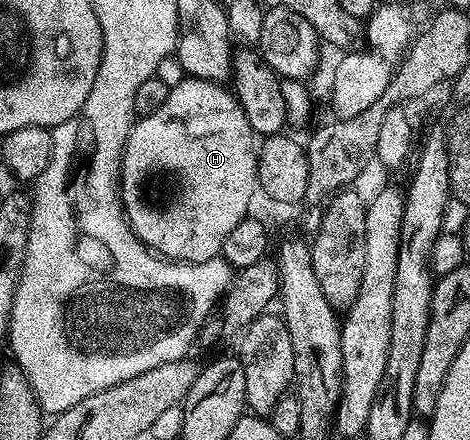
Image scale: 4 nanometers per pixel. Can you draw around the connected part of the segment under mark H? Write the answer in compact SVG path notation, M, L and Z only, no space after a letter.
M189 77L180 81L174 89L169 90L167 103L155 111L155 115L142 117L133 126L129 138L125 144L125 153L121 157L121 179L119 188L121 190L121 206L125 209L125 218L128 219L130 227L142 243L149 246L154 253L170 260L180 261L191 265L197 265L200 261L206 261L220 254L227 235L235 228L250 212L249 204L253 196L258 196L259 186L257 184L257 149L255 148L255 134L251 123L247 123L247 115L243 107L237 102L236 97L224 84L216 81L200 81L197 77Z

